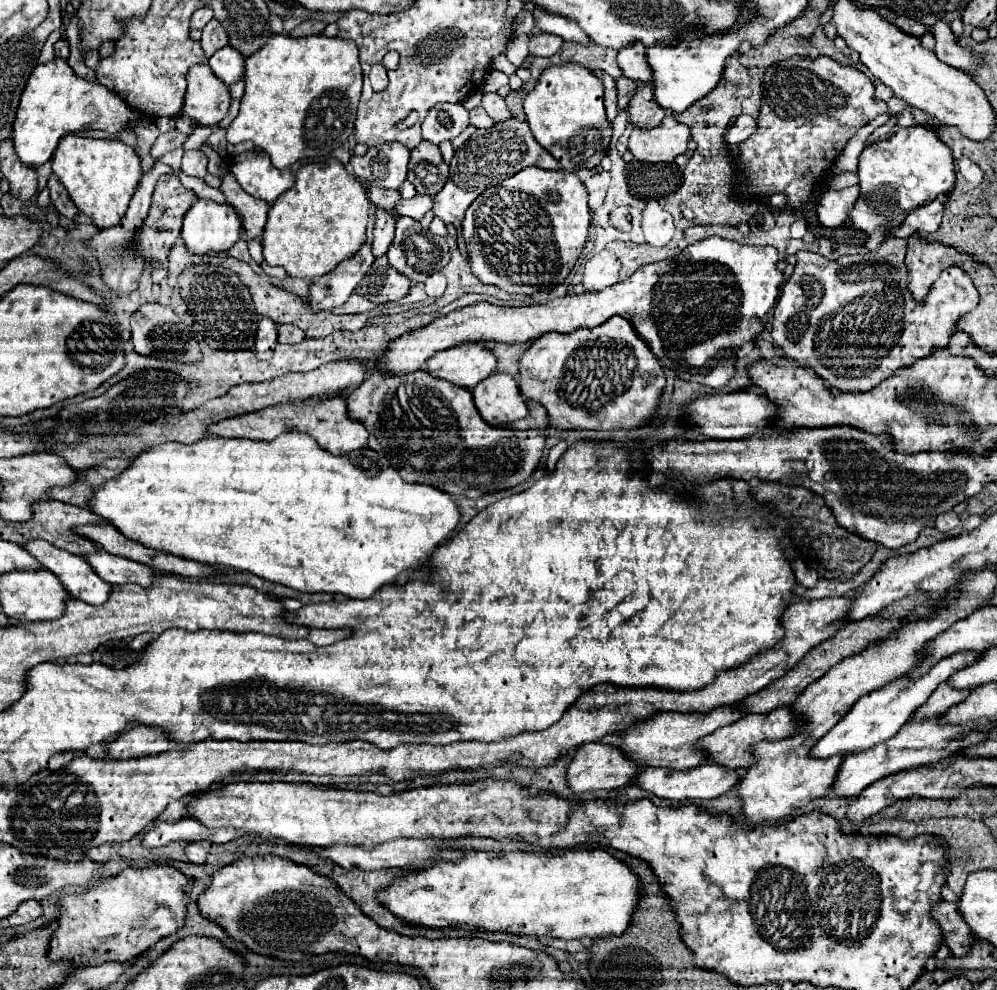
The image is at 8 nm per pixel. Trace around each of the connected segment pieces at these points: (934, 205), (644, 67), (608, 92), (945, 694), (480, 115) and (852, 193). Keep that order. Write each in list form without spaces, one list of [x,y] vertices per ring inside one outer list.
[[[933,199],[931,203],[913,209],[905,221],[893,231],[895,237],[907,237],[909,231],[919,231],[921,235],[929,235],[937,231],[943,219],[943,203],[939,199]]]
[[[641,41],[631,43],[629,47],[623,47],[619,51],[617,63],[623,69],[623,75],[633,79],[633,81],[651,81],[651,71],[649,71],[649,63],[647,63],[647,55],[645,55],[645,45]]]
[[[595,71],[595,75],[603,81],[605,87],[605,109],[607,109],[607,119],[613,121],[617,115],[617,91],[615,91],[615,81],[605,75],[603,71]]]
[[[941,683],[931,697],[927,699],[927,703],[923,703],[911,719],[915,721],[923,721],[923,719],[931,719],[935,715],[939,715],[939,711],[947,711],[953,703],[961,703],[961,699],[965,699],[965,695],[969,695],[969,691],[953,691],[953,687],[949,687],[949,683]]]
[[[475,107],[475,109],[471,109],[471,125],[473,127],[483,127],[483,129],[489,129],[491,125],[493,125],[493,119],[485,113],[485,109],[483,107]]]
[[[859,185],[841,189],[841,191],[833,191],[833,189],[825,191],[817,205],[819,223],[825,227],[839,227],[845,221],[849,221],[849,213],[859,195],[861,195]]]

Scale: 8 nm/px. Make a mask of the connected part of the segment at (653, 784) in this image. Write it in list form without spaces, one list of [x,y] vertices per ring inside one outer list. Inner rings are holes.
[[[705,763],[699,767],[693,767],[689,771],[665,771],[665,769],[651,769],[645,767],[637,773],[637,777],[631,781],[633,785],[655,793],[661,799],[675,799],[675,801],[685,801],[685,799],[713,799],[729,791],[737,783],[739,775],[737,771],[721,771],[721,767],[713,763]]]

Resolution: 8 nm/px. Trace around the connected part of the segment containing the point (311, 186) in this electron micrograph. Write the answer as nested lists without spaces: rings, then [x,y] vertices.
[[[335,161],[327,163],[325,167],[309,163],[299,167],[295,175],[295,183],[291,189],[287,189],[281,199],[277,199],[269,209],[269,219],[263,231],[263,255],[269,265],[281,265],[291,277],[299,279],[315,279],[329,271],[333,271],[341,261],[347,257],[353,257],[357,249],[365,243],[365,231],[367,231],[367,211],[369,211],[369,197],[361,181],[347,173],[347,169]]]

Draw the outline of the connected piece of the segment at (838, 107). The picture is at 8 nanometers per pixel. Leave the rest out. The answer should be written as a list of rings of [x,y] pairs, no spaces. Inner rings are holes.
[[[825,55],[815,59],[791,57],[773,63],[763,75],[761,109],[755,119],[757,129],[749,139],[737,145],[737,189],[743,197],[771,197],[775,193],[783,193],[787,197],[787,207],[799,213],[809,201],[811,191],[827,181],[829,171],[847,141],[881,113],[887,113],[887,103],[875,97],[873,81],[851,65],[843,65]]]

